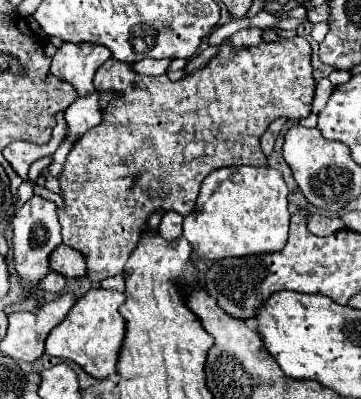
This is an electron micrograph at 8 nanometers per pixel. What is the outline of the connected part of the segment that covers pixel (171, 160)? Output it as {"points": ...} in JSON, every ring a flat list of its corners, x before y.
{"points":[[298,35,296,37,290,37,290,39,280,37,278,41,270,41,270,43,262,41,260,45,242,47,242,49,236,49,230,43,230,39,224,39,222,45,220,45,220,49,218,49,218,53,202,69,194,71,192,75,182,77,180,81,170,81,166,75,160,75,160,77,140,75,140,73,134,71,134,65,132,63,122,63,122,61,116,61,116,59,110,57,96,71,94,87,100,93,114,91,114,93,118,93,118,97,110,99,108,105,104,107,104,111,102,111,102,123,96,125,94,129,90,129,88,133,84,133,78,139,78,143,72,147,72,151,66,157,66,163,62,167,62,173,58,177,60,191,62,191,62,199,64,199,64,207,58,209,58,219,60,219,60,225,62,225,62,239,64,239,64,245,68,245,68,247,72,247,72,249,76,249,80,253,84,253,86,263,88,263,86,277,92,279,92,281,104,281,108,277,114,277,114,275,122,273,122,269,126,265,126,257,134,249,134,245,138,241,138,233,144,229,150,213,154,213,156,209,176,211,180,215,192,213,194,203,196,203,196,197,198,197,198,191,200,191,200,183,204,181,204,177,210,171,220,169,220,167,232,167,232,165,266,165,266,155,260,149,260,137,268,129,268,125,276,117,302,119,302,117,308,117,310,115,310,105,312,105,312,97,314,97,314,87,316,87,316,83,312,79,312,61,310,61,310,55,312,55,310,43,304,37,298,37]]}

